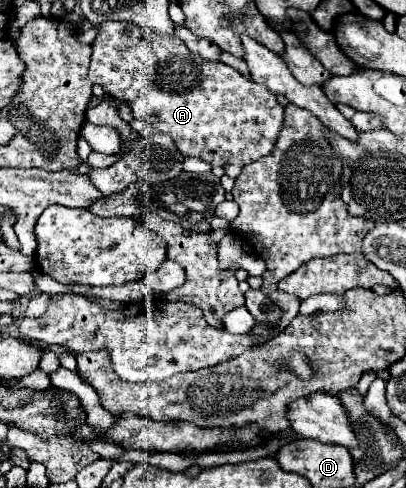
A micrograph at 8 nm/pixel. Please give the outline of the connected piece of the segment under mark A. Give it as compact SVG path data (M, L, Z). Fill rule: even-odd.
M101 22L97 26L97 38L93 40L91 48L93 56L89 66L89 80L103 86L109 96L127 100L135 118L145 120L159 132L169 134L183 156L201 158L211 166L245 166L273 150L283 122L283 106L267 86L253 82L239 70L219 60L203 60L201 54L193 54L185 42L173 34L153 34L151 30L141 30L129 22Z

